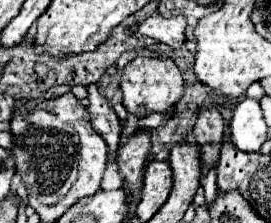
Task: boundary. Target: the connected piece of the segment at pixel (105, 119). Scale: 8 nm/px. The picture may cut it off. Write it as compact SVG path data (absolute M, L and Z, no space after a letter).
M89 86L89 112L91 112L91 124L97 130L97 134L103 136L107 148L109 148L109 162L115 162L119 138L121 138L121 124L109 102L99 94L97 86Z

